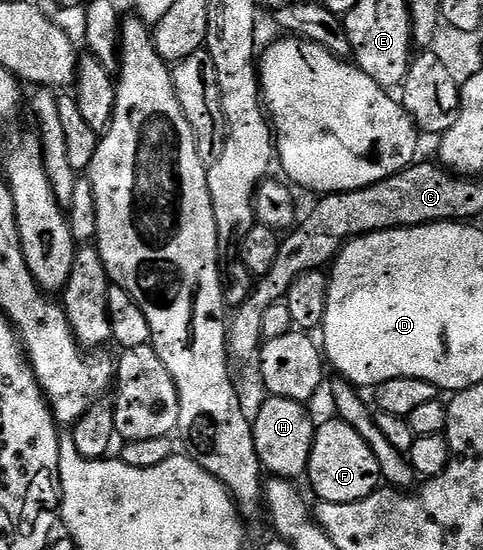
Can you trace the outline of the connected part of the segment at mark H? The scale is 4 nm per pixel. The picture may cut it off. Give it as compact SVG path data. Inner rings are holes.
M275 397L265 400L260 412L254 415L252 425L252 436L260 466L269 476L277 479L299 480L299 475L301 478L308 470L317 424L312 423L312 415L307 411L309 408L303 403Z

